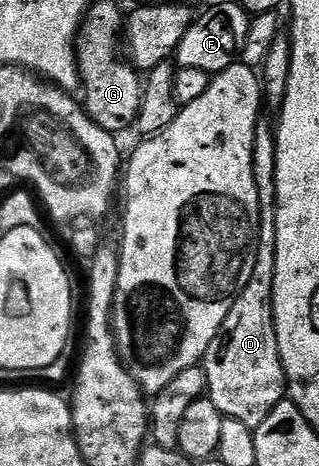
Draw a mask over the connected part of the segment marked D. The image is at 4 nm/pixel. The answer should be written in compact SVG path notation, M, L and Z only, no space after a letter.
M257 190L258 200L258 242L254 251L252 276L233 299L228 316L221 323L220 330L212 344L208 346L202 359L202 369L206 378L207 397L216 406L219 413L227 419L242 421L250 427L257 427L258 422L275 408L286 394L286 373L279 357L278 343L275 338L273 312L271 310L271 292L274 289L276 214L274 194L262 197Z

